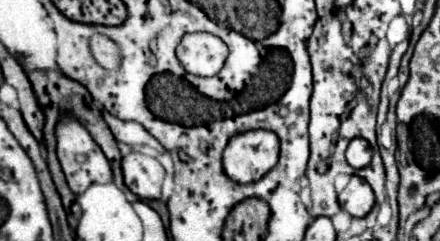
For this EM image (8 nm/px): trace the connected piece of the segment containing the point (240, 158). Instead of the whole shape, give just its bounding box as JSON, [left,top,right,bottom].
[222,130,280,184]

